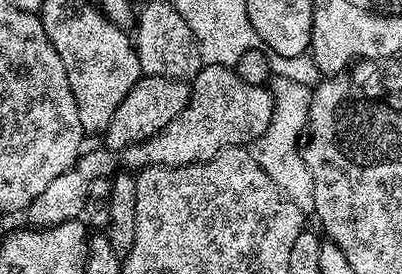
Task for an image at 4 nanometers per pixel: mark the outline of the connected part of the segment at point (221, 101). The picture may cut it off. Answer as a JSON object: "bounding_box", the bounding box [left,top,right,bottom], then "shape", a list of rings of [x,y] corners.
{"bounding_box":[27,64,273,227],"shape":[[[204,64],[189,88],[189,100],[169,125],[155,137],[142,143],[125,147],[122,151],[86,150],[77,158],[67,173],[59,173],[27,209],[28,226],[54,227],[63,221],[81,219],[85,214],[85,197],[91,189],[91,181],[108,179],[118,170],[117,159],[124,170],[136,173],[143,167],[186,167],[192,163],[205,163],[228,147],[244,147],[252,144],[271,125],[273,116],[273,92],[268,86],[247,85],[232,67]]]}

